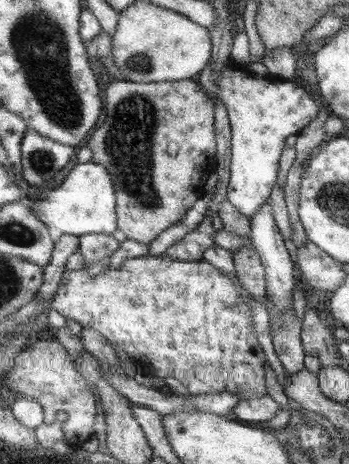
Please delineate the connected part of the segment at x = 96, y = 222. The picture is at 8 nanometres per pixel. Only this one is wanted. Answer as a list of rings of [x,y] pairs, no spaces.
[[[93,161],[74,164],[67,175],[59,187],[43,191],[39,200],[24,199],[29,208],[60,235],[113,234],[118,228],[117,188],[107,167]]]

